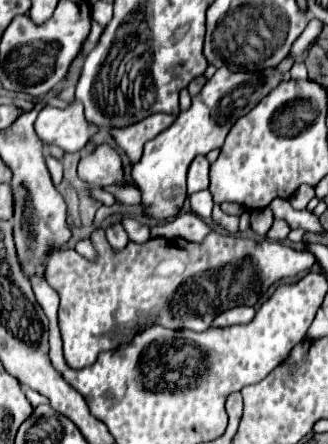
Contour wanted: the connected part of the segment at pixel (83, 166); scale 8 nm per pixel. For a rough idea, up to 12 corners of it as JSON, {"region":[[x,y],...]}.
{"region":[[100,145],[78,175],[92,187],[126,181],[120,153]]}

